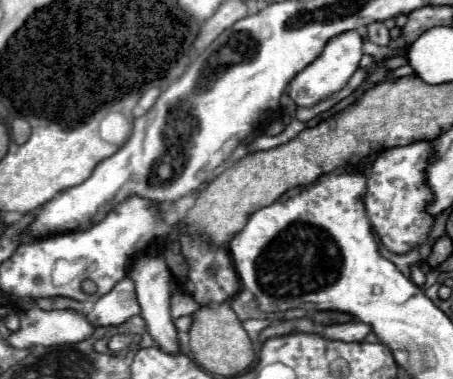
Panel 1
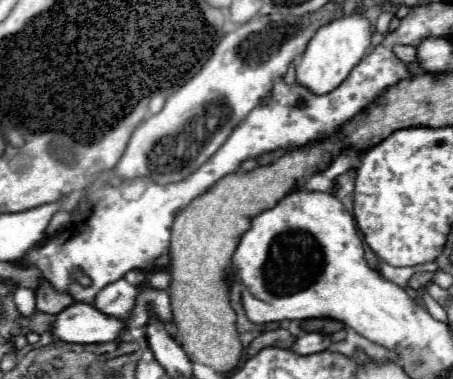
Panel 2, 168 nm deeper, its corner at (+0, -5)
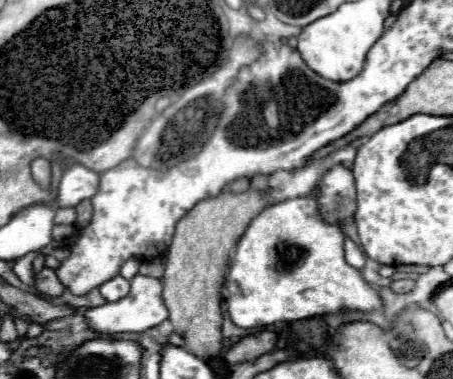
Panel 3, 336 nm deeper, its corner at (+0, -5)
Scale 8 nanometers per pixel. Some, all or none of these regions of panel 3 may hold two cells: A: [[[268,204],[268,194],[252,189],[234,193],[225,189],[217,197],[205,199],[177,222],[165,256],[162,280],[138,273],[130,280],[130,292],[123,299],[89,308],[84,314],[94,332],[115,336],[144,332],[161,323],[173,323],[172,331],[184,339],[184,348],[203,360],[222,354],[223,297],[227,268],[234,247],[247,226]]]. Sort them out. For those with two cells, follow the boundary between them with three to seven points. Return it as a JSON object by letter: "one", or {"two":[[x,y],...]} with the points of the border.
{"A":{"two":[[162,280],[161,295],[164,306],[167,309],[167,322]]}}

